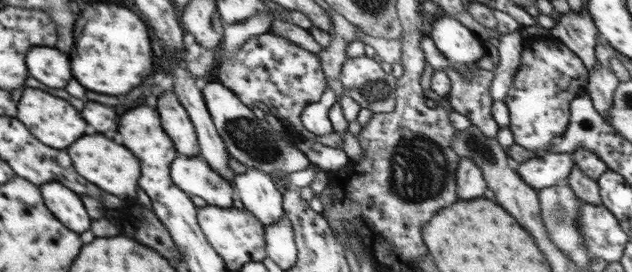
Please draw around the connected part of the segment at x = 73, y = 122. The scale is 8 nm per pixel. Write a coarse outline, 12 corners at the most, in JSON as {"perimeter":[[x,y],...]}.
{"perimeter":[[25,88],[17,118],[31,135],[67,148],[87,122],[67,100]]}

